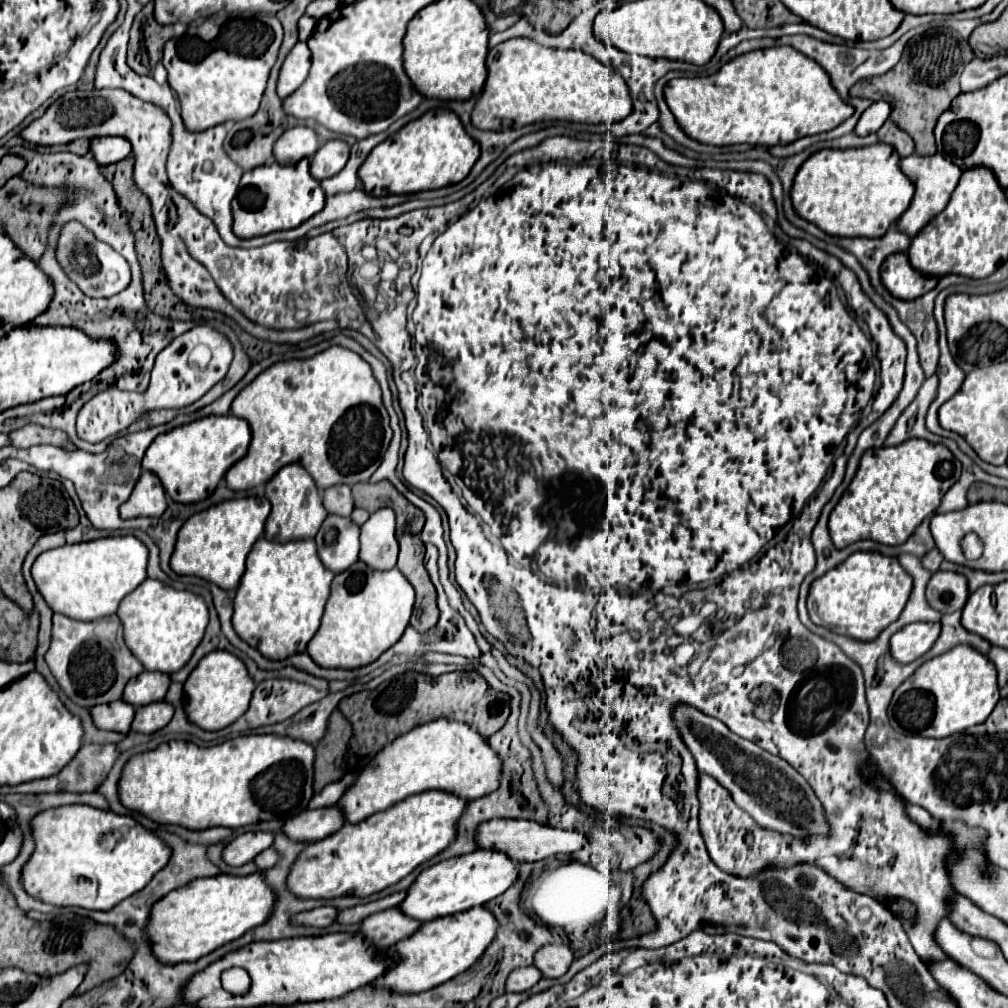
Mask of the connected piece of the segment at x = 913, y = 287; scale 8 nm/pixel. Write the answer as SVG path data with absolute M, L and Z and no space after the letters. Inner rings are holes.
M892 254L882 264L882 282L884 286L902 300L914 300L938 284L936 276L920 274L912 268L908 254Z

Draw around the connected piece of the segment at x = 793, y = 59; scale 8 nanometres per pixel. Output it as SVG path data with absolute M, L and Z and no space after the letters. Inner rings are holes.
M790 46L752 50L748 54L742 54L730 60L712 76L670 80L664 88L664 96L680 128L690 138L702 144L714 144L714 146L744 144L744 142L760 144L760 146L790 144L804 136L828 132L854 114L854 108L842 102L834 86L830 86L830 76L826 74L826 70L822 70L818 62L810 62L810 58L806 58L804 54L798 54Z

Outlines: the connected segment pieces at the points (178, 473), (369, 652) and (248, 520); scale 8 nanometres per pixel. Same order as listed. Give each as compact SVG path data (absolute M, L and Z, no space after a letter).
M232 414L206 416L190 424L182 424L166 434L160 434L146 450L142 468L154 472L162 480L166 494L174 502L200 502L216 490L226 470L248 452L250 440L252 430L246 420L236 418Z
M356 562L342 574L334 576L322 626L308 642L308 654L316 664L326 668L366 666L404 634L414 602L414 588L398 568L378 572L368 568L364 562Z
M262 496L224 500L204 512L194 514L178 532L176 550L170 566L176 574L192 574L218 584L220 588L236 588L244 574L244 560L254 542L264 534L264 522L270 514L270 502Z

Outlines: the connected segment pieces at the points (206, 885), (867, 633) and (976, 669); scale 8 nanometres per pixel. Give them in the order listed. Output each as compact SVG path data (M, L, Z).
M264 872L250 876L218 874L212 878L198 878L154 904L148 924L152 952L164 964L196 962L216 948L238 940L248 930L266 924L274 912L274 902L276 892L266 884Z
M854 552L840 566L812 582L808 614L818 626L868 642L898 620L902 606L906 606L906 598L910 598L910 590L912 578L902 570L898 558L884 556L880 552Z
M960 644L950 652L936 656L932 660L926 660L912 674L910 680L916 690L924 690L934 696L932 712L922 712L918 718L910 720L914 724L908 724L908 730L920 736L946 738L956 732L962 732L964 728L980 724L992 714L1000 698L998 682L996 682L998 674L994 670L994 662L990 662L990 658L986 658L984 654L978 654L978 650L966 644Z

